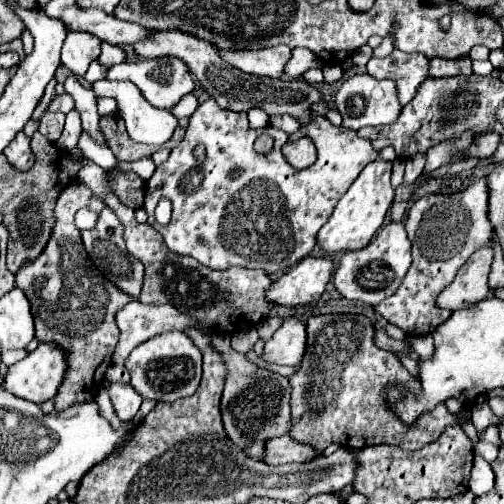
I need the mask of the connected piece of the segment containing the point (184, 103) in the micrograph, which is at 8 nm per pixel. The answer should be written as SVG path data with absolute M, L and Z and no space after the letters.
M187 94L187 96L183 96L183 98L179 100L179 104L173 108L173 114L175 114L177 118L187 118L187 116L191 116L191 114L197 110L197 106L199 106L199 102L197 102L195 94Z

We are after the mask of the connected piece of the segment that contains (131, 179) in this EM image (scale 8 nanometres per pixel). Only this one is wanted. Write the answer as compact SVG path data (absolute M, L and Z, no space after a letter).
M119 168L109 170L113 190L119 192L119 198L125 202L125 206L141 208L143 206L143 194L145 194L145 180L139 178L135 172L123 172Z

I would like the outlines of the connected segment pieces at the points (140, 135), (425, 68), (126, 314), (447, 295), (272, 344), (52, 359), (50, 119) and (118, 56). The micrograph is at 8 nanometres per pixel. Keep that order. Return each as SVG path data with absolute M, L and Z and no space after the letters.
M97 80L93 84L93 92L95 96L107 96L107 98L115 98L119 104L119 116L125 120L125 128L129 132L129 136L139 142L139 144L147 144L147 146L163 146L175 132L175 128L179 126L177 118L171 114L171 110L161 110L153 104L149 104L145 100L145 96L139 92L139 88L133 82L117 82L117 80Z
M393 50L387 58L371 58L367 62L367 72L375 78L393 78L397 82L399 100L409 104L419 84L423 84L429 76L429 58L425 54L407 54L401 50Z
M133 298L127 306L123 306L123 310L115 314L115 322L121 330L113 362L117 366L125 366L125 358L135 346L139 346L139 342L145 342L163 332L199 326L193 318L187 318L187 314L179 314L175 306L143 304L137 298Z
M487 244L471 254L461 266L455 280L437 298L437 306L449 310L461 310L475 306L489 292L489 270L493 262L493 246Z
M295 316L283 320L281 328L265 342L263 360L297 366L307 350L307 324Z
M41 342L37 346L37 350L33 350L27 358L23 358L21 362L13 364L7 370L5 384L3 384L5 390L11 392L11 394L15 394L15 396L19 396L19 398L35 402L35 404L53 400L57 396L57 392L59 392L59 386L65 380L67 370L69 370L67 356L69 356L69 352L63 350L63 346L59 346L57 342Z
M49 112L49 114L45 114L43 118L41 118L41 124L39 124L39 132L43 134L43 136L47 136L51 142L55 142L59 136L61 136L61 132L63 132L63 124L65 124L65 114L61 114L61 112Z
M103 42L103 46L101 46L101 58L99 58L103 66L111 68L111 66L123 62L125 58L127 58L127 54L125 54L125 50L121 46L113 46L109 42Z

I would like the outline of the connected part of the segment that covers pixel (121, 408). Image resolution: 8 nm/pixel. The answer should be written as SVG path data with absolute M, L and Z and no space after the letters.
M121 382L109 384L109 396L111 396L113 408L121 420L131 420L141 406L141 396L129 384L121 384Z

